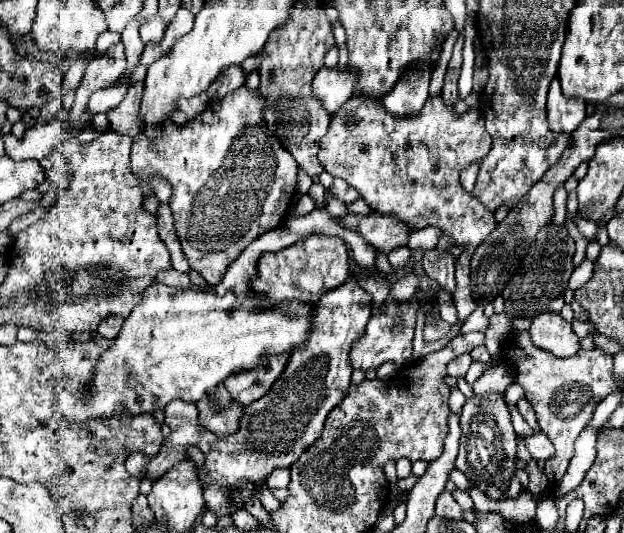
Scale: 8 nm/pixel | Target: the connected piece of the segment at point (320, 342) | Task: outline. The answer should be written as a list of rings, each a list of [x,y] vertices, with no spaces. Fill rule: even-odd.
[[[353,278],[325,292],[315,306],[309,338],[291,354],[285,372],[273,388],[261,400],[245,408],[237,434],[219,440],[213,432],[199,426],[193,402],[173,400],[165,406],[165,420],[171,428],[171,436],[155,458],[131,454],[127,460],[129,474],[139,476],[143,472],[143,478],[159,480],[177,462],[187,460],[187,446],[197,446],[205,454],[205,468],[199,470],[203,484],[217,482],[219,486],[237,486],[241,480],[259,484],[275,468],[289,468],[321,436],[327,414],[345,398],[353,372],[349,360],[351,344],[365,334],[369,318],[371,298],[363,298],[363,288]]]

